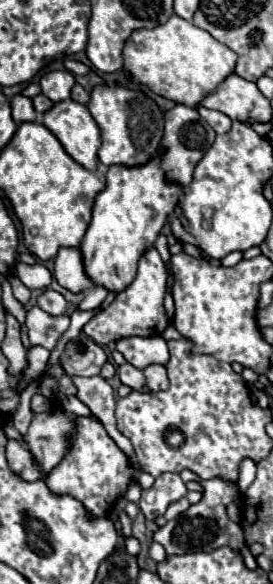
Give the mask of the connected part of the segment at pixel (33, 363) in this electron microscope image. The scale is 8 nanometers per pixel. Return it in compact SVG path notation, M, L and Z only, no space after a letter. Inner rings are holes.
M33 345L29 351L27 351L27 369L23 373L23 381L19 383L19 391L31 381L31 379L37 379L43 371L45 371L45 365L47 365L47 359L49 359L49 351L41 345Z

